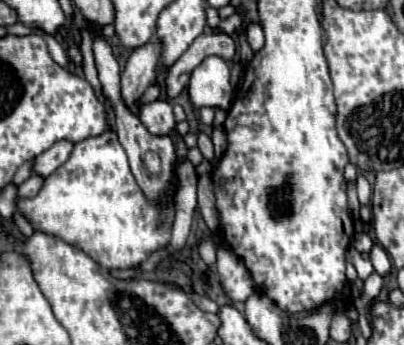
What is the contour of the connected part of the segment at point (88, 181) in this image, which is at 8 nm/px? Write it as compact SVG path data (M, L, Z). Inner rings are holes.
M114 131L76 143L68 161L44 179L38 195L18 201L16 207L28 217L34 231L78 247L104 269L128 269L146 261L152 251L170 241L174 221L174 205L160 211L144 199Z

